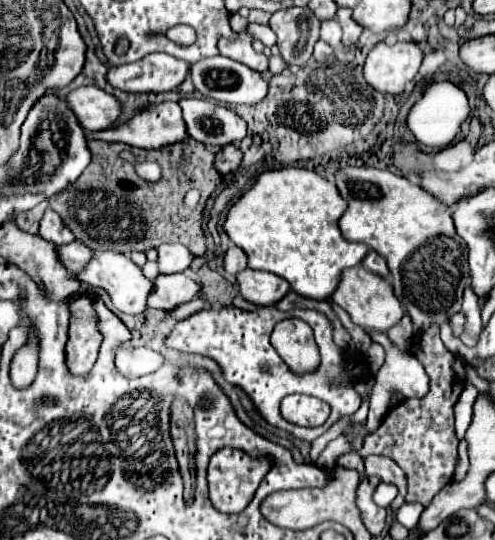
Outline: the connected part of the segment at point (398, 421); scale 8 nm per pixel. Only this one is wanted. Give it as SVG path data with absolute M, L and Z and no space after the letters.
M432 323L420 337L412 339L410 353L424 365L430 377L430 393L424 399L408 399L388 411L376 433L364 437L362 449L338 457L340 467L364 475L364 459L370 453L392 453L392 459L404 469L407 479L405 501L430 505L436 493L448 485L458 465L458 437L454 431L454 403L466 385L466 363L450 353L438 339L438 325Z

